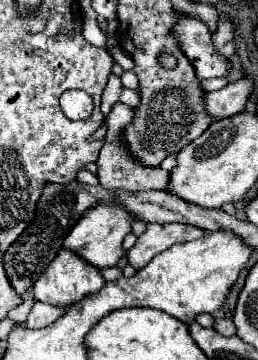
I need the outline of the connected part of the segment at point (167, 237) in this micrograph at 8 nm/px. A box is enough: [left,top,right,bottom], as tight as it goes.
[127,223,205,269]

